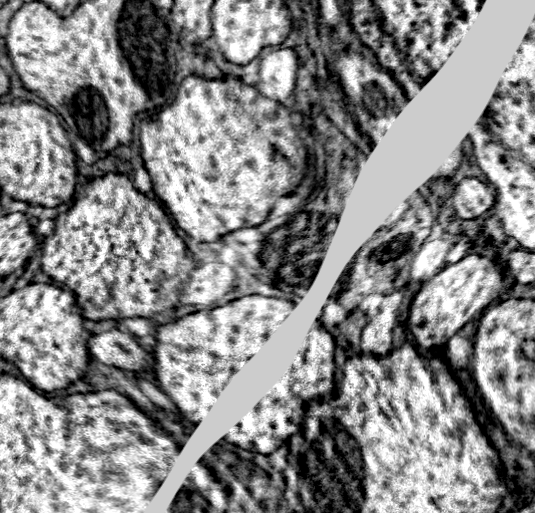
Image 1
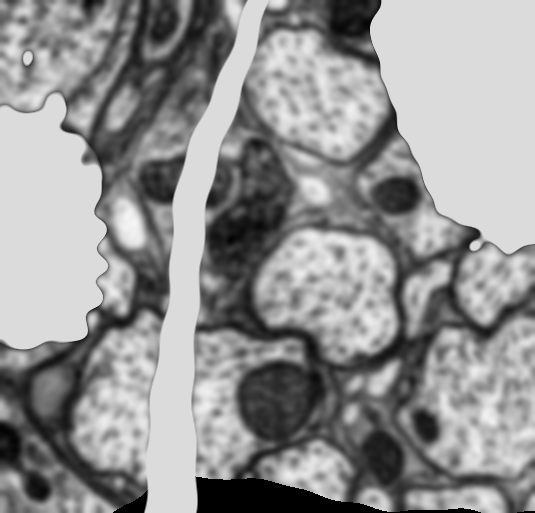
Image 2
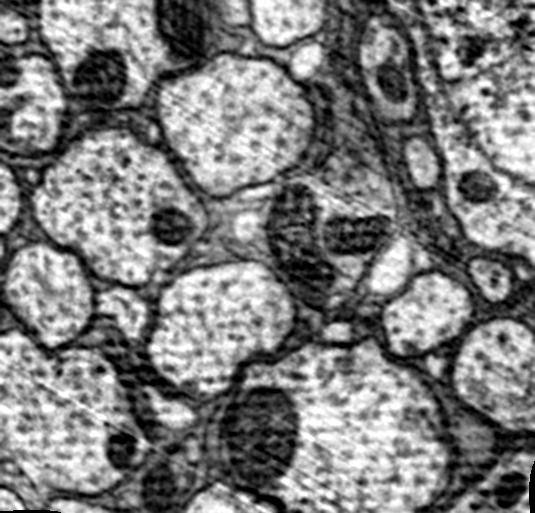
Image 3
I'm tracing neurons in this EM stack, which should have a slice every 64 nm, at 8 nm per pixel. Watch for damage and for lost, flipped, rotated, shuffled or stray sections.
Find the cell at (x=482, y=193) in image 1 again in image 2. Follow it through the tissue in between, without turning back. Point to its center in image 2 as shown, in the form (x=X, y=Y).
(x=121, y=107)

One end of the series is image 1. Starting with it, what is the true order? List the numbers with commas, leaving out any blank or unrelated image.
1, 3, 2

